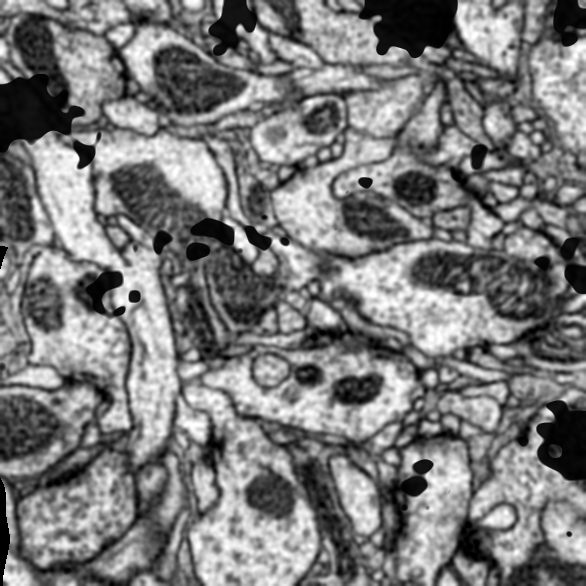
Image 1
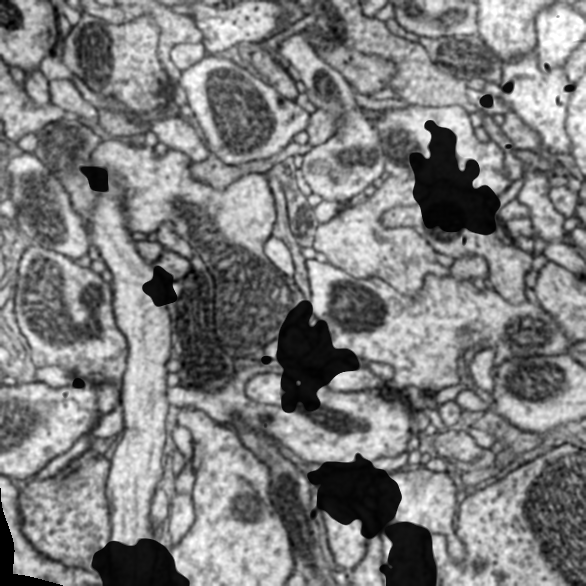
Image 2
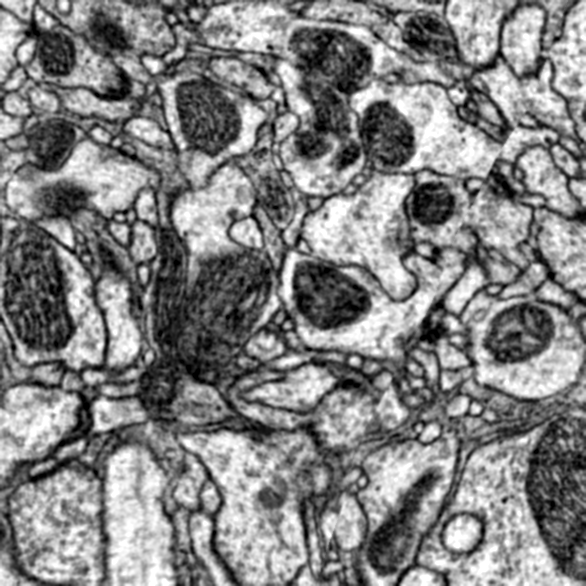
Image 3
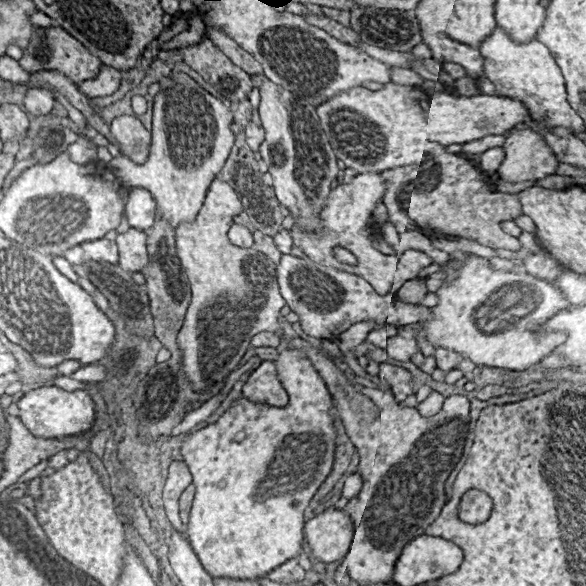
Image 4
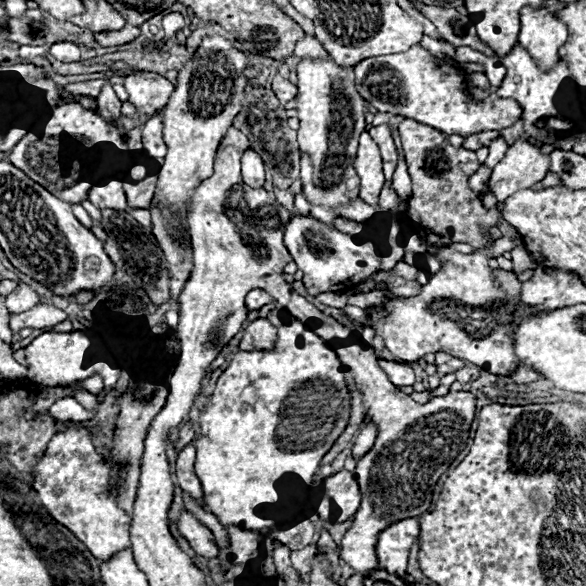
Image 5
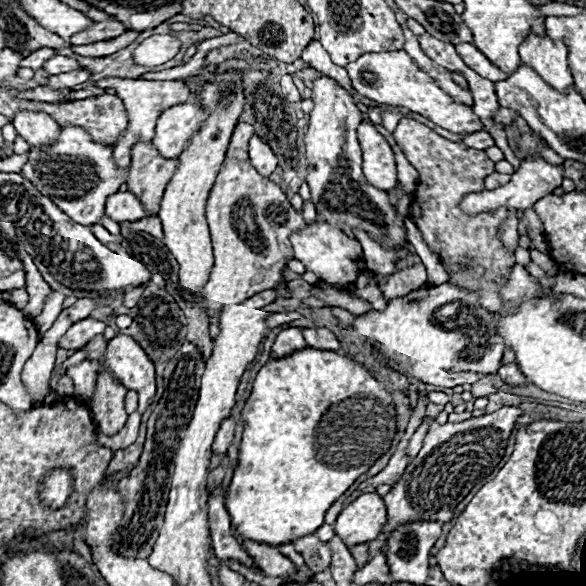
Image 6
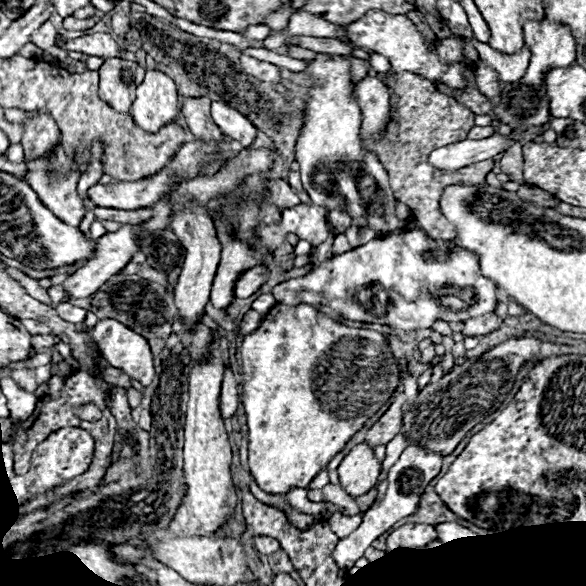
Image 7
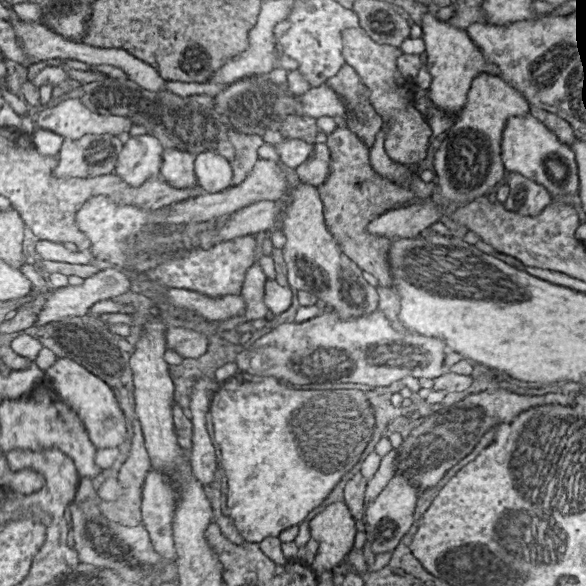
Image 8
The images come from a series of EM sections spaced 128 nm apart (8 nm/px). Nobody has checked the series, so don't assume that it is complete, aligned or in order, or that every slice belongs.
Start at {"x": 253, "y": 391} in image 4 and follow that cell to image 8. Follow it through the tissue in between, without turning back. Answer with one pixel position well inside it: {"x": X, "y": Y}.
{"x": 228, "y": 372}

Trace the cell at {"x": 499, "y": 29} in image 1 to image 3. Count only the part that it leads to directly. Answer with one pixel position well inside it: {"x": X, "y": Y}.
{"x": 520, "y": 100}

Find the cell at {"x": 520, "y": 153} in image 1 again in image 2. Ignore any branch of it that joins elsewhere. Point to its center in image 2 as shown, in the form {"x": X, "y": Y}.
{"x": 565, "y": 201}

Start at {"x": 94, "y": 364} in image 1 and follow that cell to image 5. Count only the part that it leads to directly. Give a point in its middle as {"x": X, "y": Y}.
{"x": 38, "y": 231}

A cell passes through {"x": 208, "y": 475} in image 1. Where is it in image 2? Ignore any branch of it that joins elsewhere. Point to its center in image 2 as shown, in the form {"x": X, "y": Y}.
{"x": 183, "y": 514}

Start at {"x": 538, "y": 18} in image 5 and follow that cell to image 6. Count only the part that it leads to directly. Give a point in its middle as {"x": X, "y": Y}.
{"x": 549, "y": 59}

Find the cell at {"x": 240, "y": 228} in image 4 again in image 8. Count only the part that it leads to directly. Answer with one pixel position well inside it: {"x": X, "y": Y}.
{"x": 214, "y": 175}

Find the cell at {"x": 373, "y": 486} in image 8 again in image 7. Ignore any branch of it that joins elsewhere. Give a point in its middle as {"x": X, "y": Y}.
{"x": 395, "y": 448}

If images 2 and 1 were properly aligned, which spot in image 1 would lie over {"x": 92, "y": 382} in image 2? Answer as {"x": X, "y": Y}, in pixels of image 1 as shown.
{"x": 97, "y": 376}

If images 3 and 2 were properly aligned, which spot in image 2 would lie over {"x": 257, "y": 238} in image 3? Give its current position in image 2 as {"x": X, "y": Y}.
{"x": 283, "y": 252}

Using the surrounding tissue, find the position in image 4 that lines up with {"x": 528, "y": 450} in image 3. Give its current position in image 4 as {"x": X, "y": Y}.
{"x": 527, "y": 417}

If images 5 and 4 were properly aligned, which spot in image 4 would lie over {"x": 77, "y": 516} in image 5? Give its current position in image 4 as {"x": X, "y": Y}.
{"x": 91, "y": 558}

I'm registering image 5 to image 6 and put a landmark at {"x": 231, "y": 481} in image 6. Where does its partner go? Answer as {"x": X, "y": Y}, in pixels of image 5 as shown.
{"x": 209, "y": 458}

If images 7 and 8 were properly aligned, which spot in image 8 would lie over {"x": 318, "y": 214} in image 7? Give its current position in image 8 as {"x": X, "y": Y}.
{"x": 287, "y": 286}

